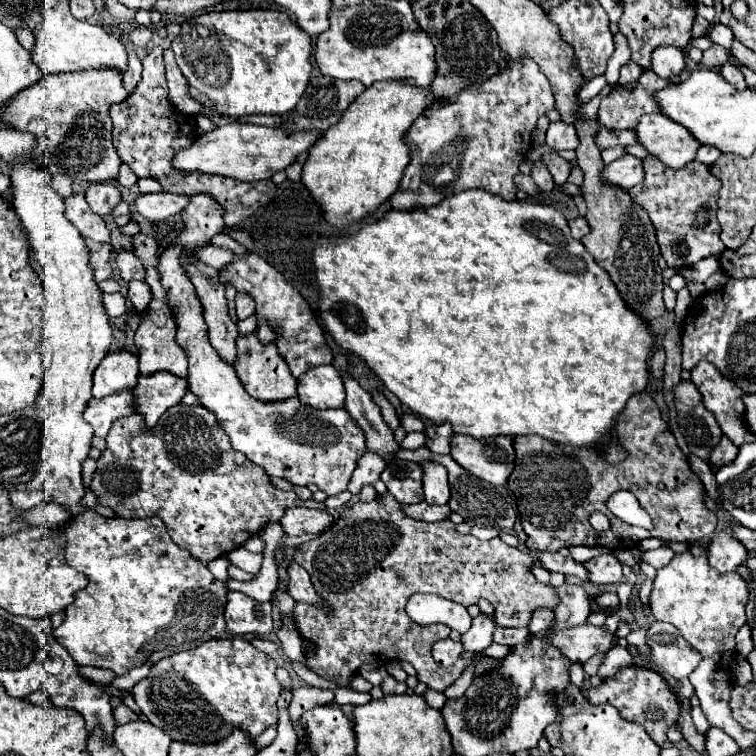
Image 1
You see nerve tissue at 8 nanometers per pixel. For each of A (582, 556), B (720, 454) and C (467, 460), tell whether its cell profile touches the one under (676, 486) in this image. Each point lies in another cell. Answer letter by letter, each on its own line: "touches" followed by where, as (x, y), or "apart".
A: touches (587, 546)
B: apart
C: touches (514, 460)

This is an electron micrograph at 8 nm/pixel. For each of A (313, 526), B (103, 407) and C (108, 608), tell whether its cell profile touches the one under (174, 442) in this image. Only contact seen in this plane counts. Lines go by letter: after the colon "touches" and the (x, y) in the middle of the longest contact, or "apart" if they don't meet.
A: touches (301, 506)
B: touches (116, 418)
C: touches (168, 533)

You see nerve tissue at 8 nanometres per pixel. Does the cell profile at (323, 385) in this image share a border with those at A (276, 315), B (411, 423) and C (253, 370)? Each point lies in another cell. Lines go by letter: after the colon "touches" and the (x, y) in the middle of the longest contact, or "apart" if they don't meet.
A: touches (313, 366)
B: apart
C: touches (296, 386)

